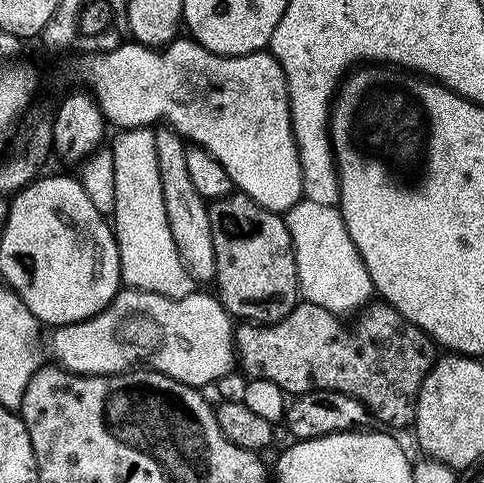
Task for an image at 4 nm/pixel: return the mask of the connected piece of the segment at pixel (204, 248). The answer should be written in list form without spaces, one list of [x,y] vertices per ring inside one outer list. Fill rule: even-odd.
[[[161,125],[153,131],[155,137],[155,157],[159,161],[159,181],[163,189],[163,209],[167,209],[167,225],[171,225],[171,237],[175,237],[175,245],[179,249],[179,255],[183,257],[185,268],[193,274],[194,280],[198,284],[205,283],[214,278],[216,273],[215,246],[212,241],[211,217],[209,216],[209,207],[207,200],[199,197],[194,183],[187,170],[187,146],[186,140],[181,138],[178,131],[173,130],[168,125]]]

